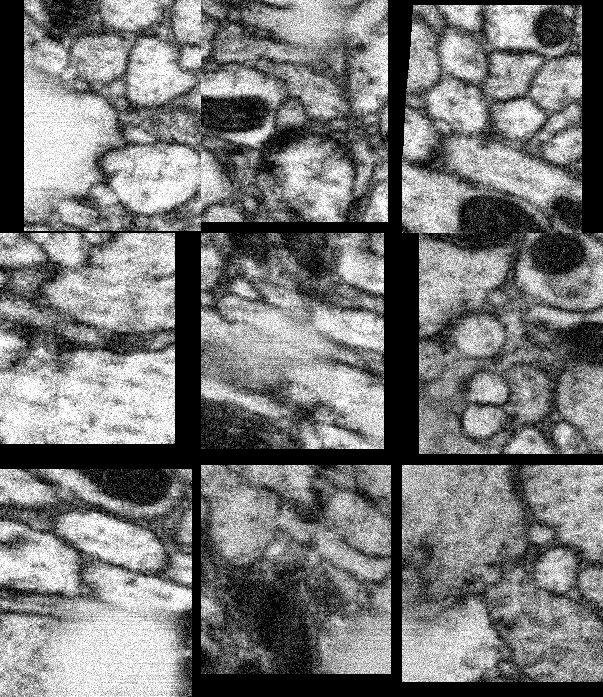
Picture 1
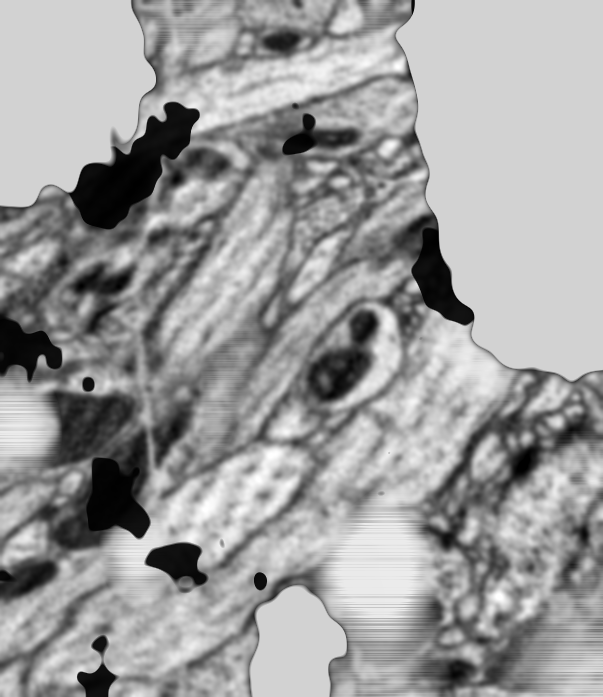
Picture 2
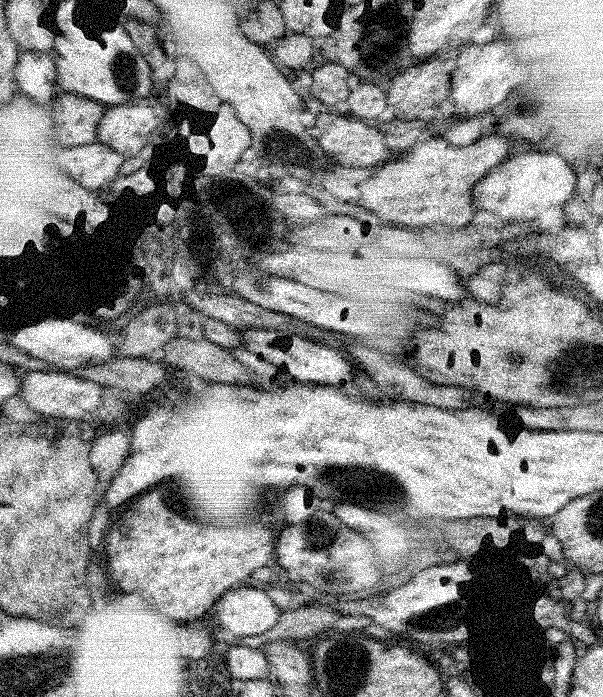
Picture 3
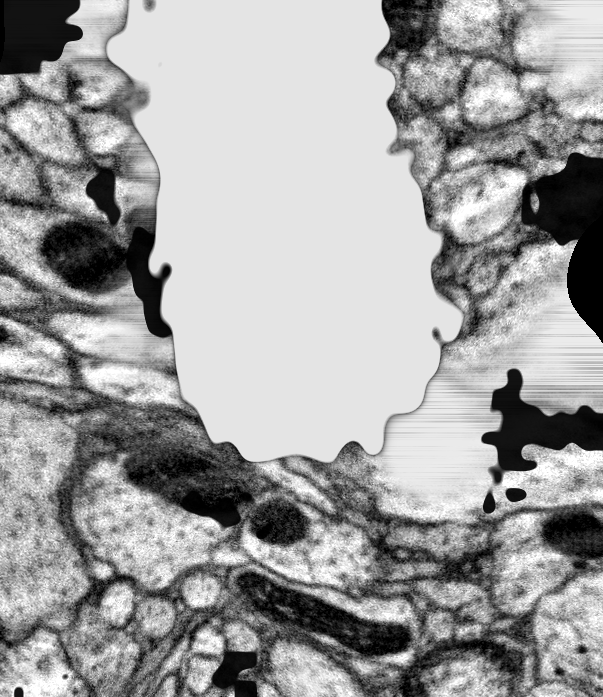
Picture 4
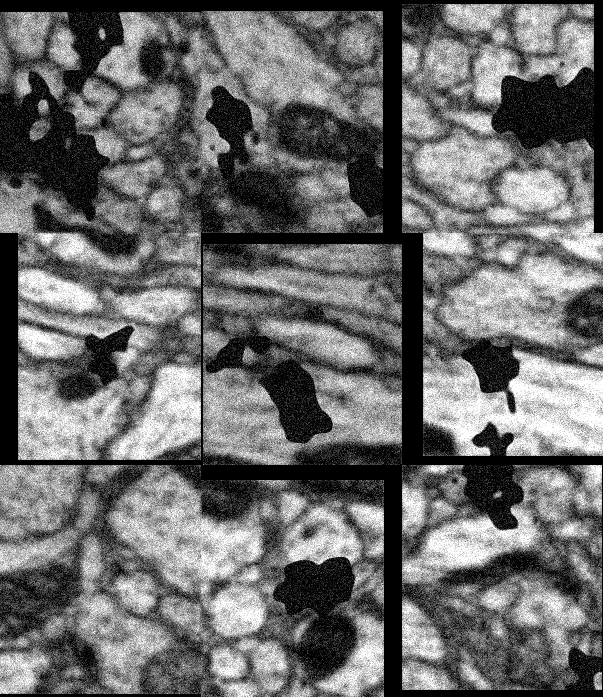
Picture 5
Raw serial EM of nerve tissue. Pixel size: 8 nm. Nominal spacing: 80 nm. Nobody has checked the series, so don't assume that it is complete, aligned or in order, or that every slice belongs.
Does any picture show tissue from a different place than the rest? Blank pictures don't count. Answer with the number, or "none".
2

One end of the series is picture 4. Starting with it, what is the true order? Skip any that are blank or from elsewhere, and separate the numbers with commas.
4, 1, 3, 5

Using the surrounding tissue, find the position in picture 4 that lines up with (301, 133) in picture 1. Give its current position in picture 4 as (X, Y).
(453, 647)

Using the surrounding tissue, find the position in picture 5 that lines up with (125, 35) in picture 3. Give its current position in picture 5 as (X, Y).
(158, 18)

